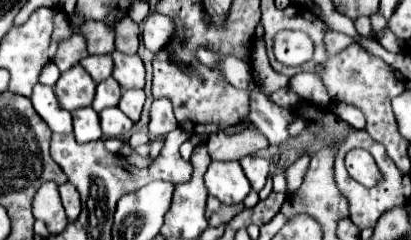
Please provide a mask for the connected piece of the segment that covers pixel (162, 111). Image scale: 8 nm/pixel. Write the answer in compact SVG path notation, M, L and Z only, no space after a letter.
M155 99L151 105L151 123L149 123L149 133L155 137L167 135L179 127L173 107L169 99Z

